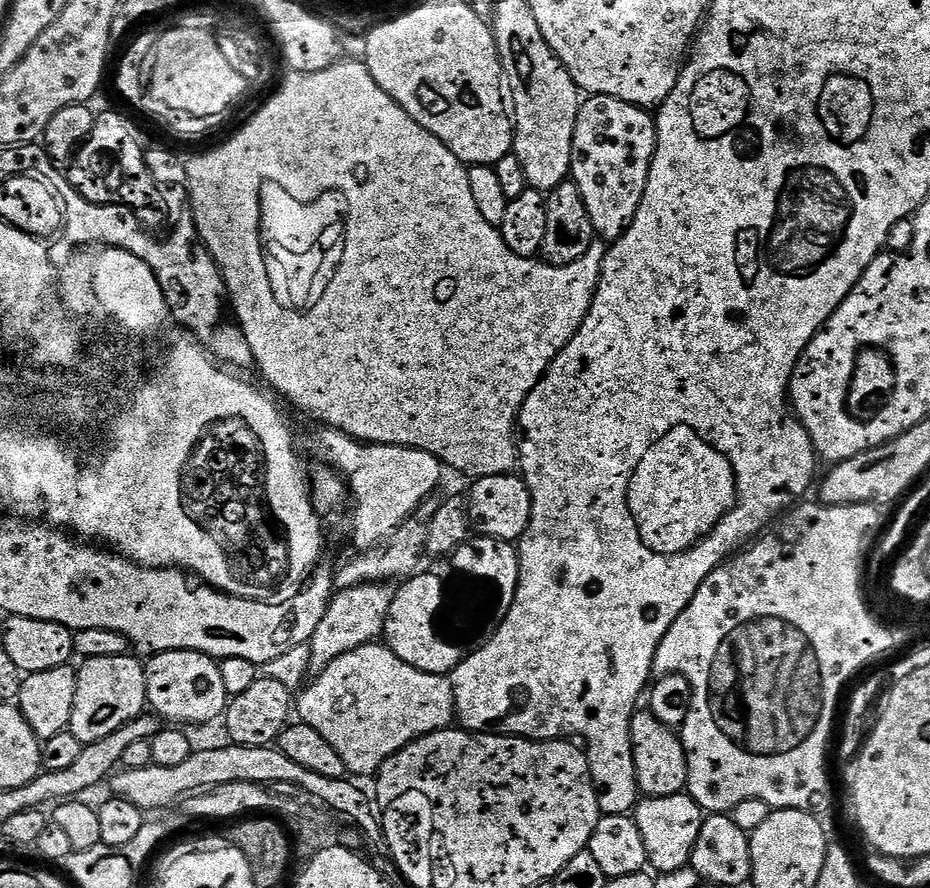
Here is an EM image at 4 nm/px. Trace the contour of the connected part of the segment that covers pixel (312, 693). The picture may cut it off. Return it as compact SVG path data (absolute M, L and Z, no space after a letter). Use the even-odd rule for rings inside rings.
M383 643L367 644L358 650L350 650L319 669L317 676L320 677L301 696L299 693L299 719L318 730L318 734L322 734L322 738L334 746L338 758L344 763L345 773L353 777L375 777L380 767L406 745L415 742L419 736L447 729L451 725L448 723L453 723L456 707L451 679L447 675L435 676L423 672L402 662L402 658L398 658L398 654L394 654Z

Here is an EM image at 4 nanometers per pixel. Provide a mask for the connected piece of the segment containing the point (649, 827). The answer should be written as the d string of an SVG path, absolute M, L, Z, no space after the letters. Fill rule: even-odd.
M687 794L641 799L634 809L634 819L642 834L642 842L646 842L648 863L660 872L676 872L679 868L689 867L694 842L698 842L698 830L702 826L705 813L699 804Z

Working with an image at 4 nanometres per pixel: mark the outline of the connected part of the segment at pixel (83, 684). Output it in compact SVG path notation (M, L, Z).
M132 654L84 660L81 665L76 674L76 693L70 731L80 744L85 745L106 738L106 734L114 734L114 730L118 730L126 723L129 712L124 691L127 690L128 684L124 680L143 681L145 665L139 664Z

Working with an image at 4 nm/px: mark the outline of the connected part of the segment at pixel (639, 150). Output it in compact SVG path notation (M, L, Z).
M588 96L581 103L572 139L570 180L571 183L578 186L578 194L582 194L582 202L586 204L586 214L590 214L592 231L601 241L615 242L619 240L630 226L630 222L642 202L642 194L646 190L655 149L656 121L653 113L647 107L622 102L618 98L609 96Z

